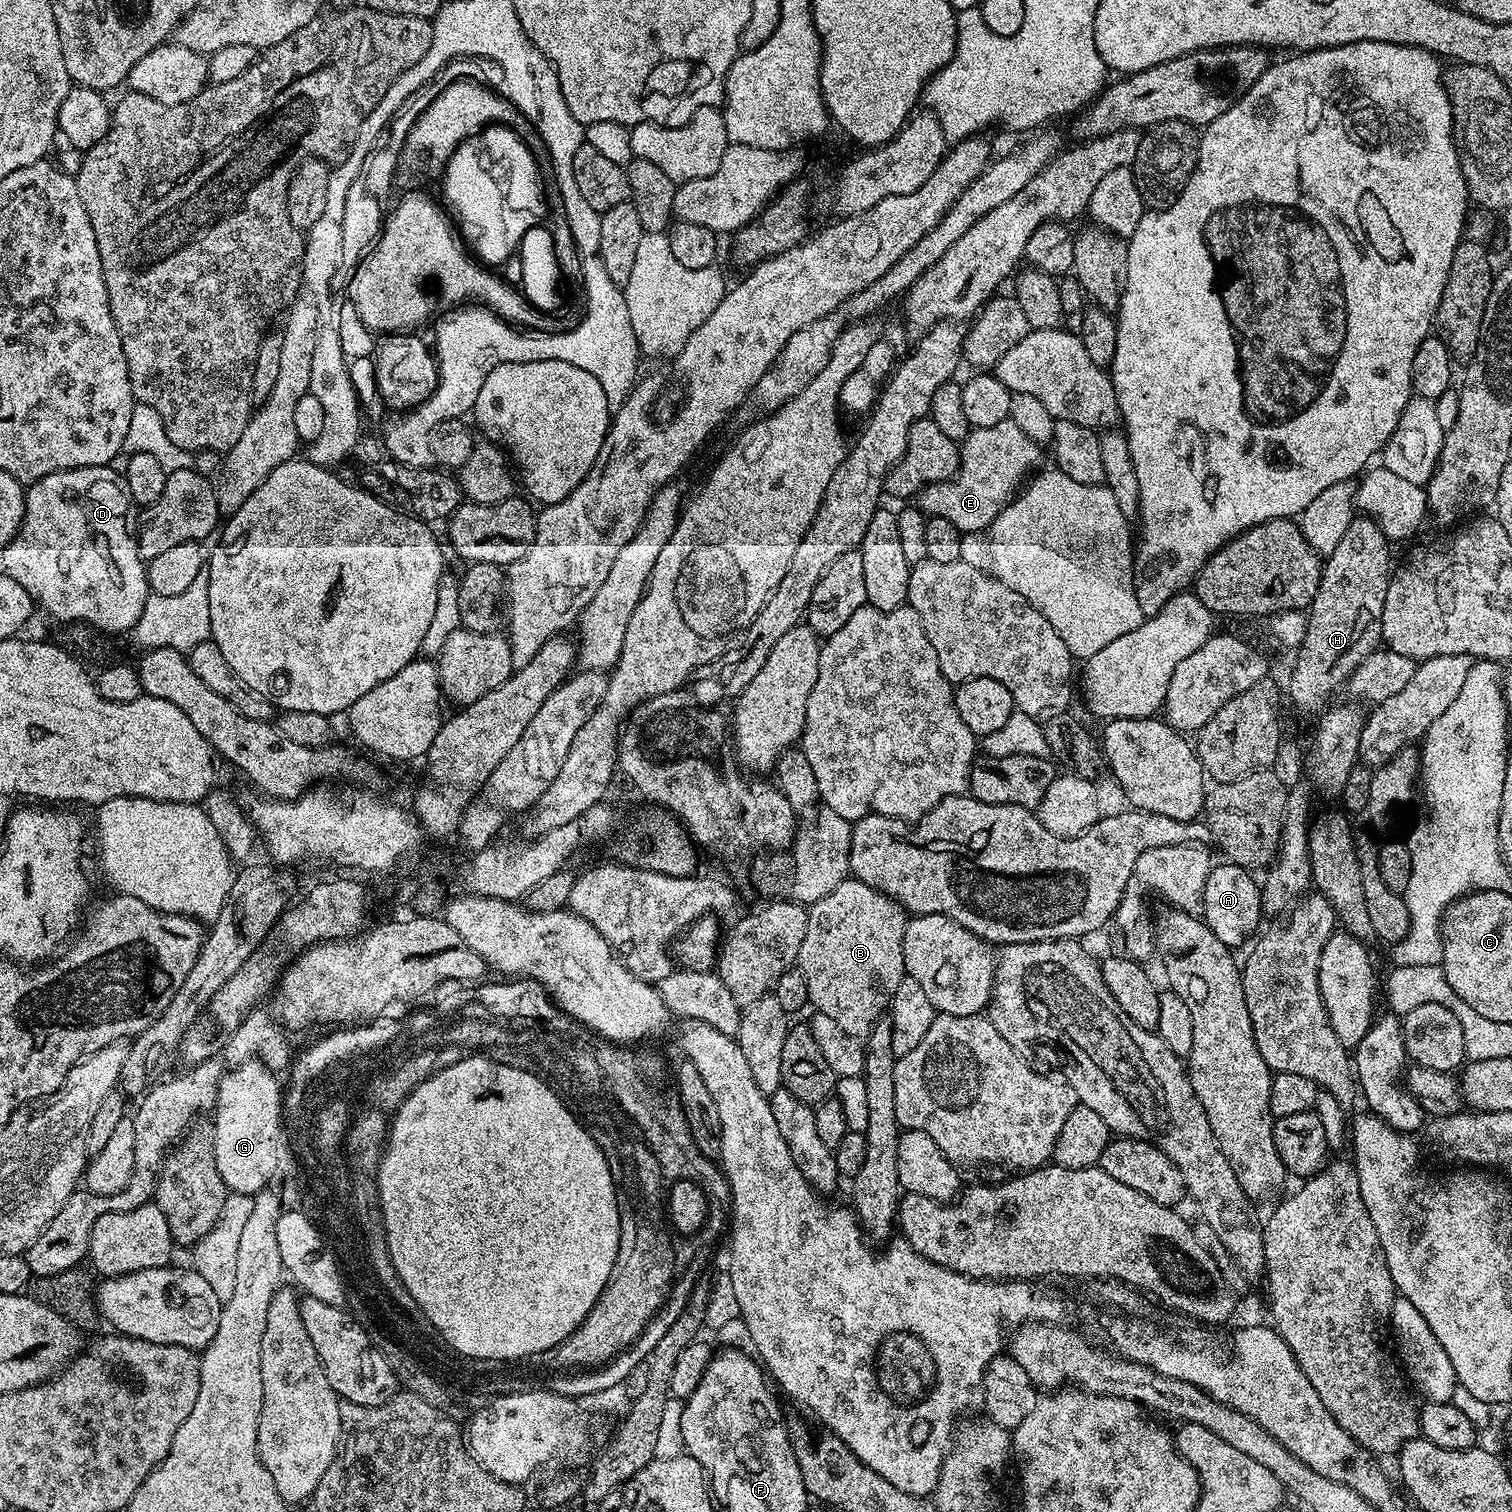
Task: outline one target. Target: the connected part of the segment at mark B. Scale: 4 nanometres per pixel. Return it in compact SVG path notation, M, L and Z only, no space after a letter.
M855 878L840 880L818 903L808 908L806 938L802 938L798 967L806 978L808 1003L815 1011L834 1018L842 1026L845 1037L864 1038L877 1020L889 1011L894 990L905 978L904 935L909 913L884 892L866 886Z

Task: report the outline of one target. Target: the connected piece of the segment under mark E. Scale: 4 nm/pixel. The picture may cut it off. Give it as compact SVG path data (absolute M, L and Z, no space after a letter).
M1009 418L998 422L998 426L972 428L969 431L968 437L960 444L960 467L957 468L956 475L940 484L926 486L918 494L918 507L925 516L946 518L949 522L954 522L954 526L958 526L958 530L963 533L980 534L991 528L994 518L998 518L1002 509L1012 503L1022 485L1029 479L1028 471L1041 467L1039 446L1014 421L1015 419Z

